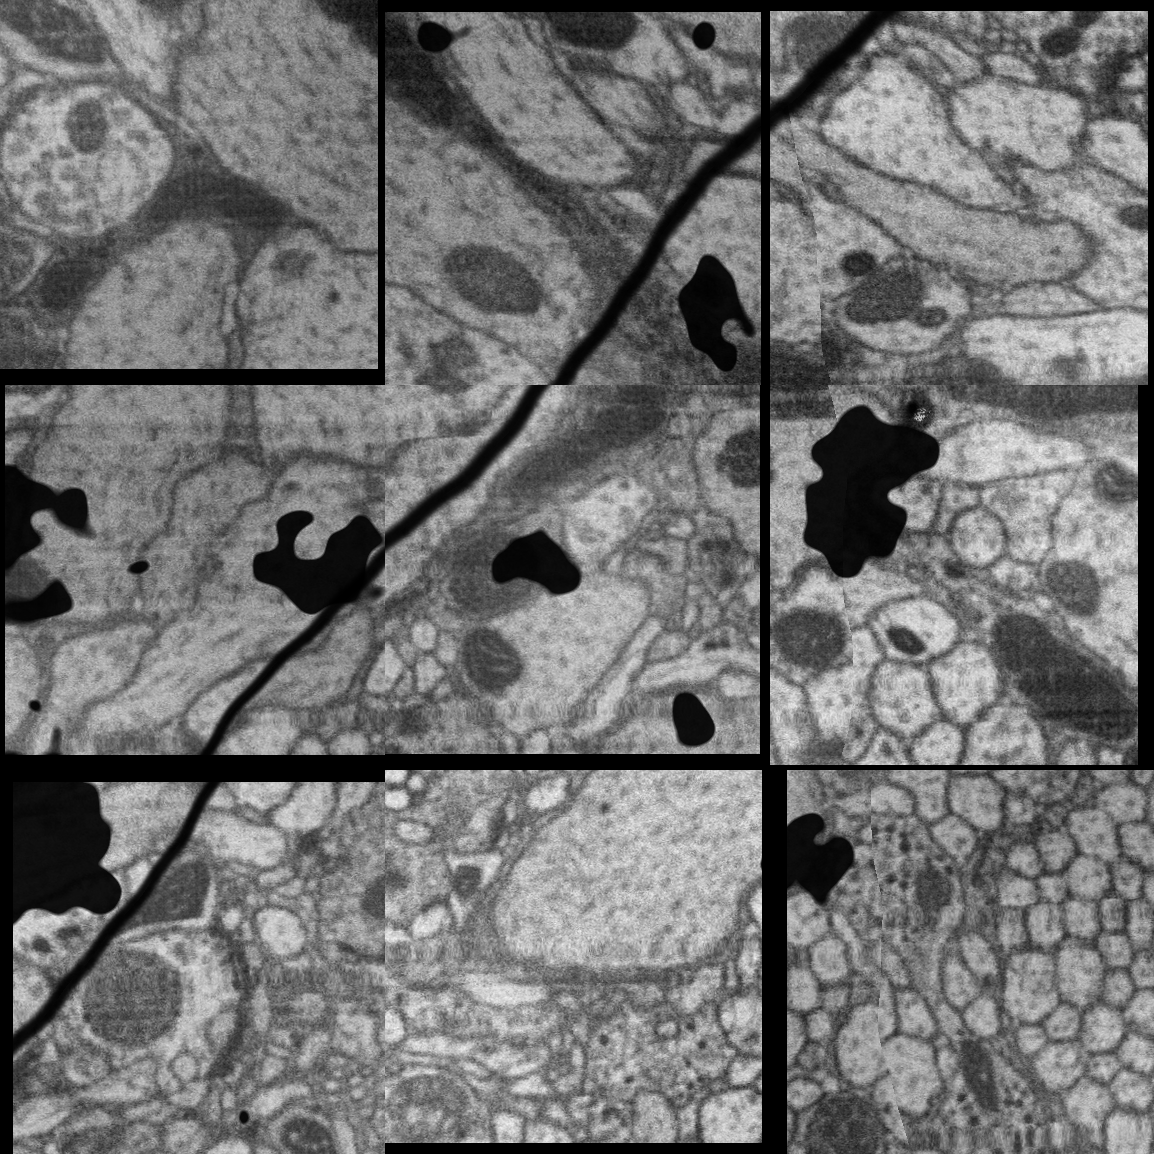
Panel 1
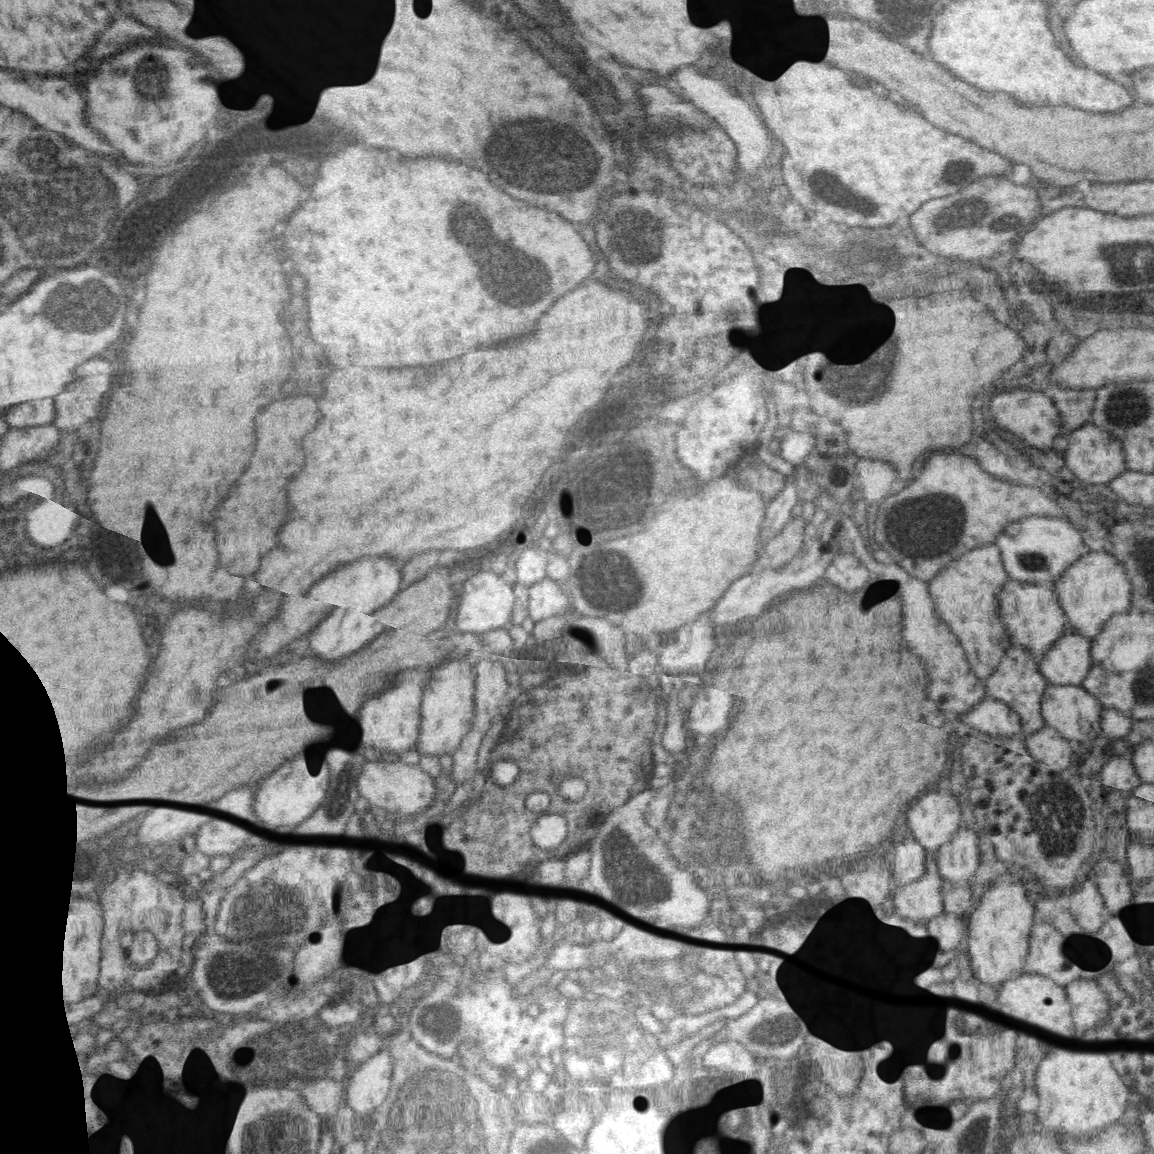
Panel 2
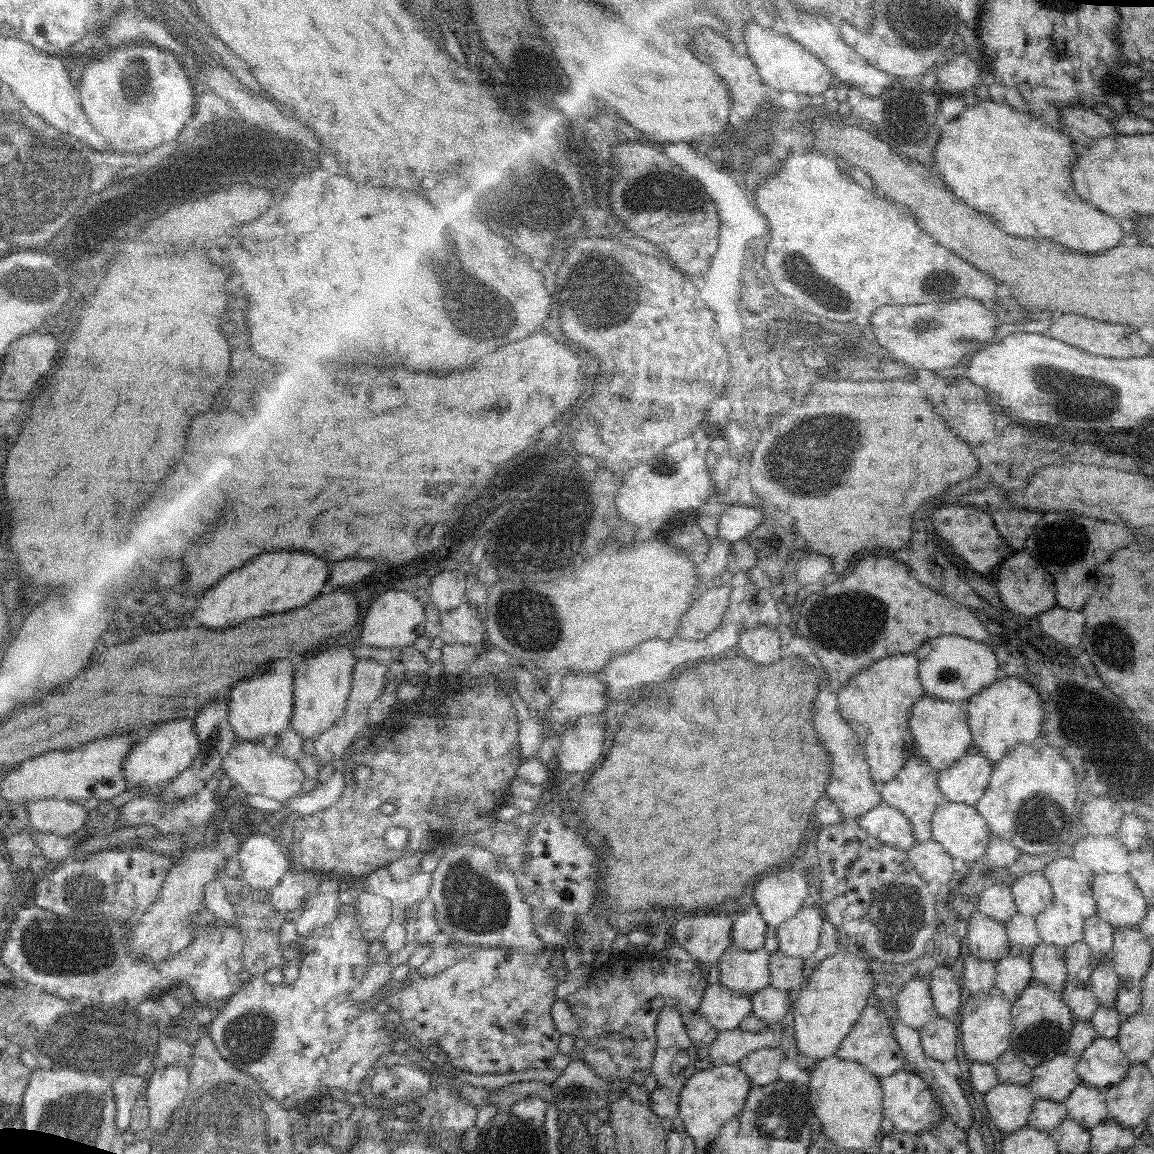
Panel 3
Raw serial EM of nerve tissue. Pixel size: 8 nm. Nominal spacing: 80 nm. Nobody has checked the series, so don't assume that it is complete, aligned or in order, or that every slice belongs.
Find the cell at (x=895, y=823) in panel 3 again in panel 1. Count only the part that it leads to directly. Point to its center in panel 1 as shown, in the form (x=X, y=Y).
(x=885, y=797)

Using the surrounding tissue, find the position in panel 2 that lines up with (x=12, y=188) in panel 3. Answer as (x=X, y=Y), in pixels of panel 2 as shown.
(x=45, y=213)

